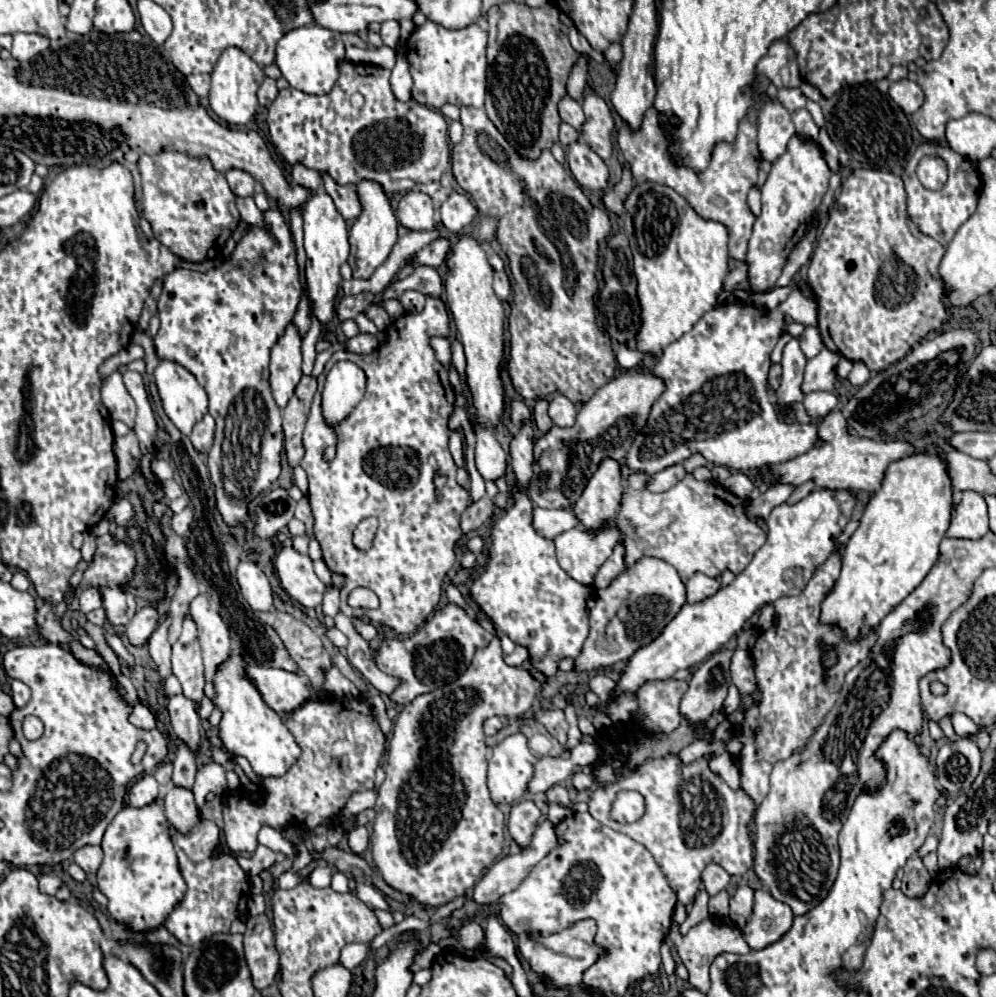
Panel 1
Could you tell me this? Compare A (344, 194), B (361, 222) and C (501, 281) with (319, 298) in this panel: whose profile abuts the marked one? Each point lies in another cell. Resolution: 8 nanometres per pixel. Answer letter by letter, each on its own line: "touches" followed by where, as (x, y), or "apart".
A: touches (335, 205)
B: touches (348, 243)
C: apart

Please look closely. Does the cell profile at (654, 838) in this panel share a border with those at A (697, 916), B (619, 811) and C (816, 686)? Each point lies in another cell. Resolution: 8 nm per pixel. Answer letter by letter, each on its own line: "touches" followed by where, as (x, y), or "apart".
A: touches (694, 897)
B: touches (615, 800)
C: touches (748, 795)

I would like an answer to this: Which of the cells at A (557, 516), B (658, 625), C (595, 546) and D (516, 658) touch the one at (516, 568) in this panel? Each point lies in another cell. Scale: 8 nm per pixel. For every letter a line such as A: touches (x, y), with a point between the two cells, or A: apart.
A: touches (536, 529)
B: touches (588, 624)
C: touches (565, 570)
D: touches (527, 649)

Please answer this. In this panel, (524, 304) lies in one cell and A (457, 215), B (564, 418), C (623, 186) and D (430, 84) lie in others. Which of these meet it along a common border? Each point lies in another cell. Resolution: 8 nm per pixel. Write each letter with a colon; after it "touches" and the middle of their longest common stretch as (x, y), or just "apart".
A: touches (475, 207)
B: touches (565, 397)
C: touches (605, 209)
D: touches (472, 106)

